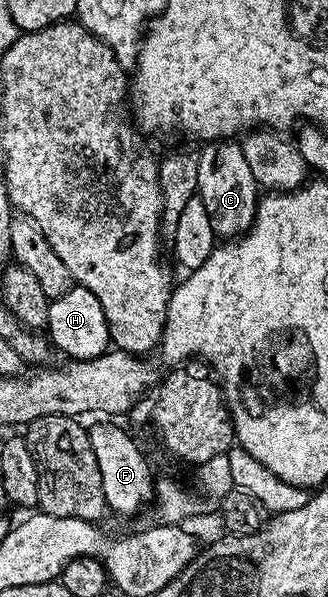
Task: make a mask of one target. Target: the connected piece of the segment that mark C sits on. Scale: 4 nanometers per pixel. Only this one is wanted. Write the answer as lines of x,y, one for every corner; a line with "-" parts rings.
211,141
204,151
198,152
197,197
209,213
216,236
223,241
231,241
249,231
259,208
261,188
245,161
242,146
235,141

